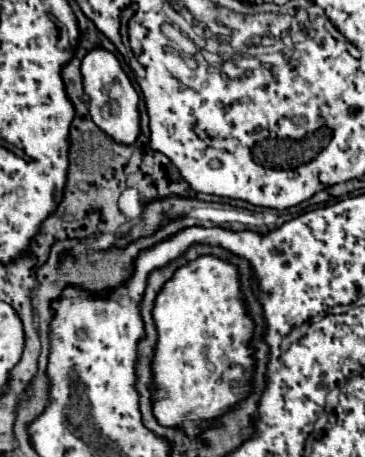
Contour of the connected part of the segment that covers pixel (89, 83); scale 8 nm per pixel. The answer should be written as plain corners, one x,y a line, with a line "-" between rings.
92,48
86,52
82,66
82,82
84,92
88,94
88,110
94,120
94,124
104,130
108,136
112,136
118,142
134,144
134,140
140,134
140,114
138,114
138,94
124,74
118,58
108,52
106,48

